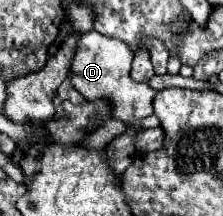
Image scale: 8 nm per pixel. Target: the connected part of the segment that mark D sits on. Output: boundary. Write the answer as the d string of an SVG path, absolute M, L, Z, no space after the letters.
M89 31L79 37L79 43L75 47L75 55L69 67L71 87L77 89L87 101L107 99L113 107L113 117L123 123L145 119L153 115L153 97L157 91L151 89L147 83L135 83L131 79L133 56L129 47L119 39L111 39L97 31Z

